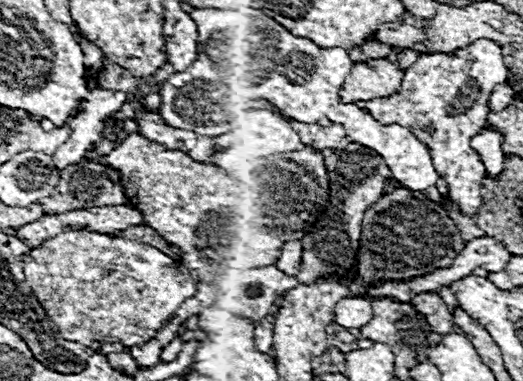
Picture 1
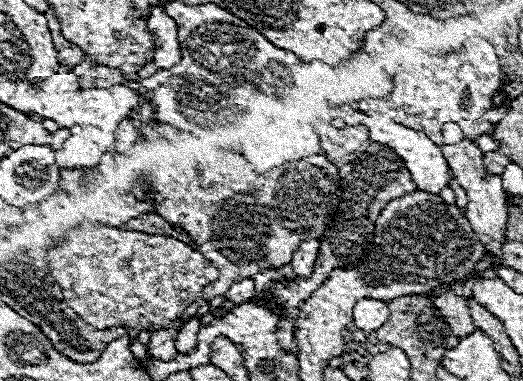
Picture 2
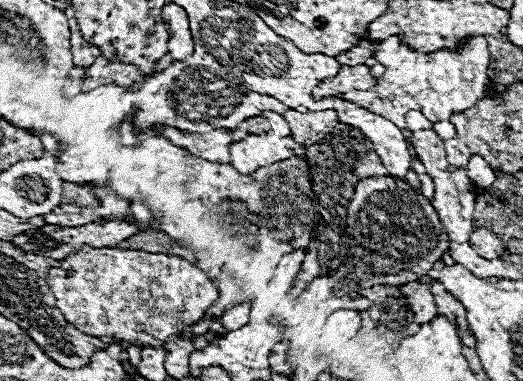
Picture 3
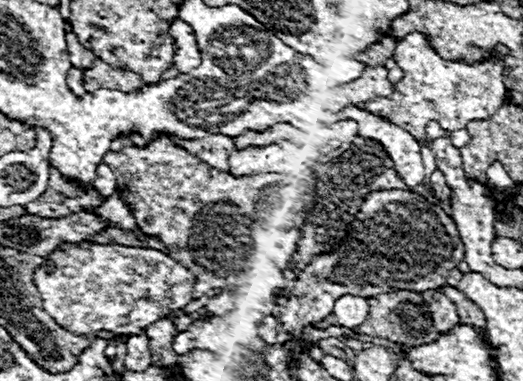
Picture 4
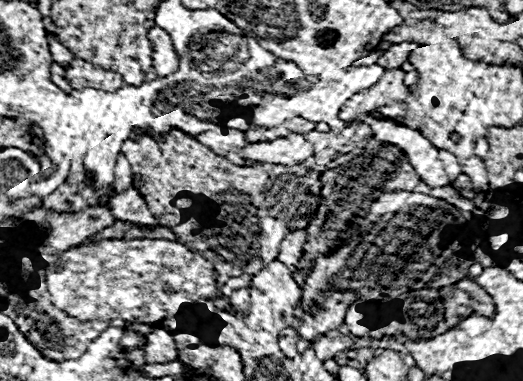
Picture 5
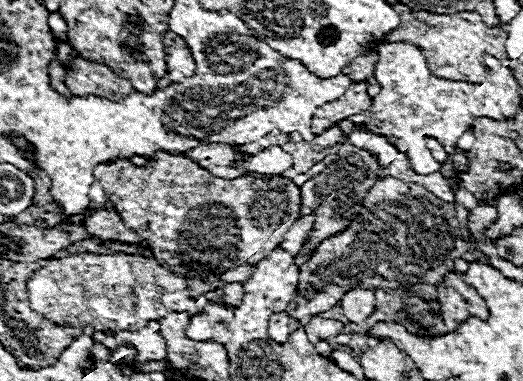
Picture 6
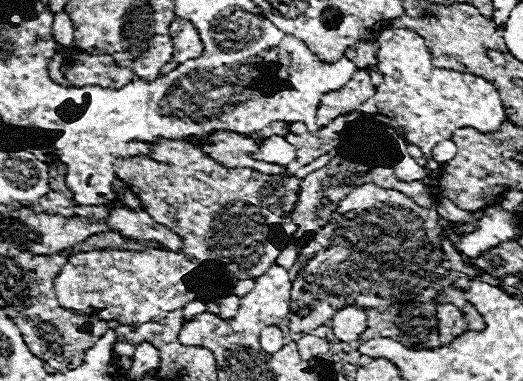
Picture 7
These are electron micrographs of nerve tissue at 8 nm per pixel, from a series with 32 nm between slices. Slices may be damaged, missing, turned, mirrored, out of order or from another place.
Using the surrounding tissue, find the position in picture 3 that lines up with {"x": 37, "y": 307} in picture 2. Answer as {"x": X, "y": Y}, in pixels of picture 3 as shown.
{"x": 28, "y": 314}

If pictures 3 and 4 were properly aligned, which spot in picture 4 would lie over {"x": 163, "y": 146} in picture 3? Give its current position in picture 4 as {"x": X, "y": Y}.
{"x": 162, "y": 147}

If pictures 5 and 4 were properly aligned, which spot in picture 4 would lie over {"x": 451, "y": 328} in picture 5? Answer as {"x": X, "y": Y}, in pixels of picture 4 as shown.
{"x": 442, "y": 333}

